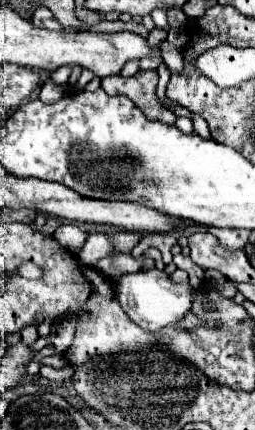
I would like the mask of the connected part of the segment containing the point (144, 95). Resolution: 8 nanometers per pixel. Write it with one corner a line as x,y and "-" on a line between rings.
139,71
137,75
125,79
119,75
103,77
101,89
107,91
107,95
123,95
135,103
143,111
143,115
149,121
159,121
165,125
175,125
177,115
163,107
163,103
157,99
155,93
157,87
157,73
155,71

